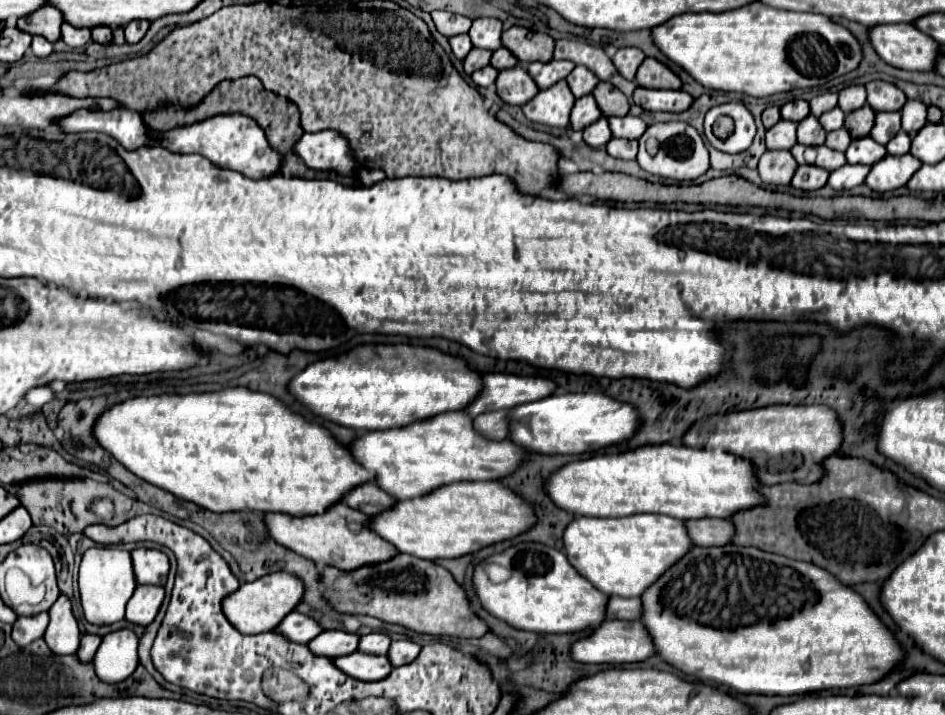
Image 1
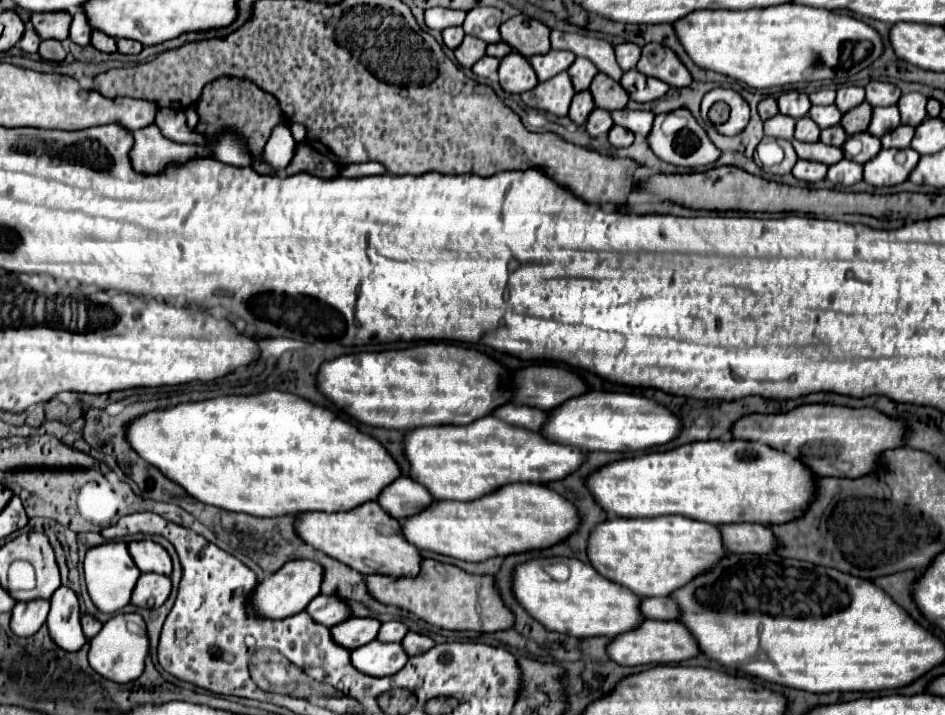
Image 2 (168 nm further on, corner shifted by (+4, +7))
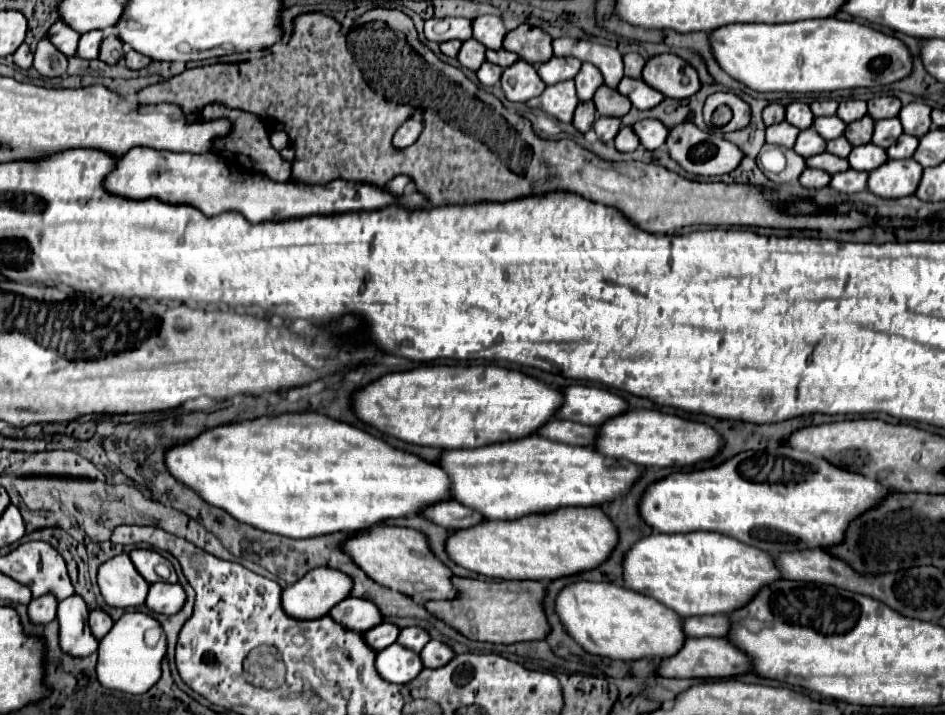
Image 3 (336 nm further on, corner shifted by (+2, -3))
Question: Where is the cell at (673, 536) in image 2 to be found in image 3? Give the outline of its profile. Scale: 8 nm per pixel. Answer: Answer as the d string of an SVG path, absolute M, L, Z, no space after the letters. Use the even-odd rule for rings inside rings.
M695 531L695 533L653 533L639 543L633 545L633 549L627 553L623 563L623 575L625 575L625 587L651 595L653 599L661 601L681 617L695 617L695 615L729 615L729 611L737 611L737 607L745 607L757 591L777 579L781 579L781 573L777 571L775 557L757 549L749 547L745 543L739 543L737 539L721 533L711 531Z

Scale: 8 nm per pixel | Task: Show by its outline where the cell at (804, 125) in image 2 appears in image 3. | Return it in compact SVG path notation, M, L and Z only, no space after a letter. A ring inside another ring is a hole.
M809 127L809 129L805 129L805 131L799 133L793 149L795 149L801 157L807 159L807 157L813 157L813 155L823 153L823 151L825 151L825 145L827 145L827 141L825 141L817 131L813 131L813 127Z

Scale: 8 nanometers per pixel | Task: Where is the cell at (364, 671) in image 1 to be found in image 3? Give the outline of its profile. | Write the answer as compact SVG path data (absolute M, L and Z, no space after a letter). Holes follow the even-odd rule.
M393 643L387 649L379 651L375 665L379 675L389 683L407 683L415 679L423 669L419 653L409 651L399 643Z

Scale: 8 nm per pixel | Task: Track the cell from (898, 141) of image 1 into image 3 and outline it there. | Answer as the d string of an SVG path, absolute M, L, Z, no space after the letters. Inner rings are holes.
M903 133L901 139L897 139L897 143L887 149L887 155L889 155L889 159L907 159L907 157L913 157L913 153L917 149L917 143L919 143L917 137Z

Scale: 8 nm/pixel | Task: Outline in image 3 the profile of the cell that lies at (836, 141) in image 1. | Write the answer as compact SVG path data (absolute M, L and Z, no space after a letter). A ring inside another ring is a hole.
M837 137L837 139L831 139L827 141L827 151L837 155L837 157L847 157L851 153L851 143L845 139L845 137Z

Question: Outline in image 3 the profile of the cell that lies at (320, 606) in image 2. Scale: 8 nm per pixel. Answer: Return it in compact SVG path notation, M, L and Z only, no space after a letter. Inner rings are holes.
M347 597L341 601L333 611L329 613L337 623L355 629L355 631L369 631L371 627L379 625L383 621L383 615L377 611L375 603L369 603L365 599Z

